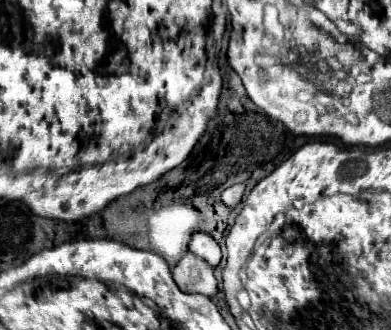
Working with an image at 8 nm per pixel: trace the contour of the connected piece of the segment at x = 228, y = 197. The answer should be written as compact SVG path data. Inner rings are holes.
M234 184L222 192L222 202L228 208L236 208L242 202L242 194L244 194L244 184Z

